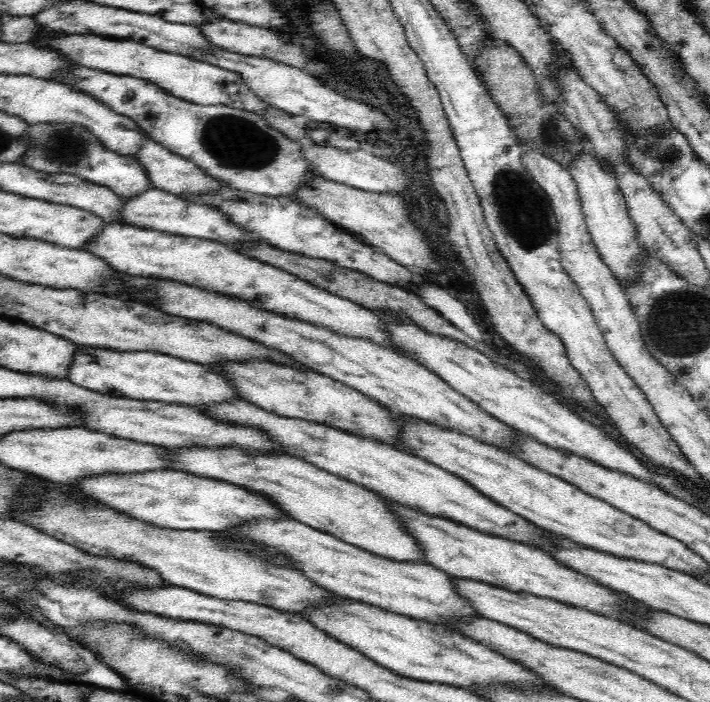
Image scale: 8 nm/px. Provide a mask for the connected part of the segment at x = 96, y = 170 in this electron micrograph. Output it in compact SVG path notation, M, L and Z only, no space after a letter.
M32 124L28 126L32 137L30 148L21 164L45 173L75 174L84 180L107 186L125 199L138 198L153 188L144 166L134 157L126 158L106 150L87 130L72 124Z

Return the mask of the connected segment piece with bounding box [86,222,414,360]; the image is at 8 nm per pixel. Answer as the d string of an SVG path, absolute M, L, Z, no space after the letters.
M115 222L106 224L100 233L86 246L86 251L102 257L120 273L140 278L160 278L166 282L180 282L200 290L226 294L230 298L247 302L252 308L307 322L312 326L321 326L338 336L367 340L380 348L391 350L400 358L414 360L410 351L394 345L392 333L377 311L360 306L288 271L230 249L224 244Z

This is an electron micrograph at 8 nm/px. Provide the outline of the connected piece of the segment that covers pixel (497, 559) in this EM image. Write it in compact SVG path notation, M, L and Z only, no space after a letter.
M388 503L398 514L408 531L418 539L420 547L426 551L426 562L434 565L454 579L474 581L486 586L503 588L514 594L531 594L536 598L549 598L587 610L604 618L611 618L620 624L628 624L638 629L636 618L640 616L642 604L600 582L558 562L548 553L540 552L519 542L506 538L496 538L494 534L482 534L470 530L448 519L435 518Z

